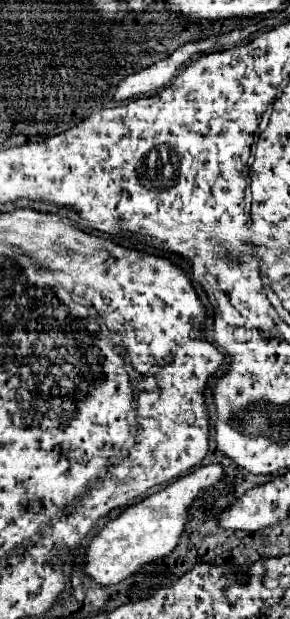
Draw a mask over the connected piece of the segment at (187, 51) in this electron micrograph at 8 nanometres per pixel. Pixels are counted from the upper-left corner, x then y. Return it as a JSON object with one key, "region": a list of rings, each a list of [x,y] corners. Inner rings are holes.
{"region":[[[212,39],[186,43],[184,47],[180,47],[170,57],[154,63],[152,67],[140,71],[140,73],[134,73],[134,75],[126,77],[118,85],[114,97],[118,101],[124,101],[124,99],[132,99],[132,97],[156,91],[156,89],[168,85],[176,77],[176,71],[180,71],[186,63],[190,63],[194,55],[204,55],[204,53],[210,53],[210,51],[212,51]]]}

